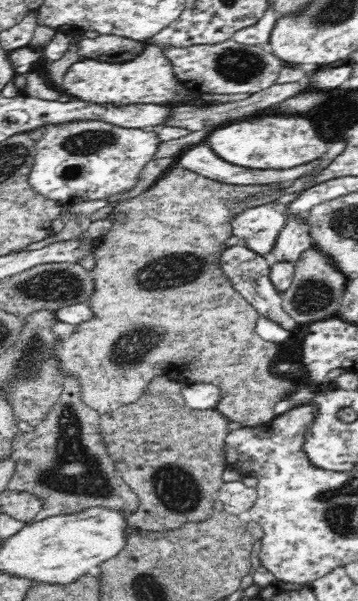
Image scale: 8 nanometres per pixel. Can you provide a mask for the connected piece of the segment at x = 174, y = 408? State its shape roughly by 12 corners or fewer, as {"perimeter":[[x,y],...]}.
{"perimeter":[[156,375],[100,414],[135,531],[206,521],[226,469],[225,415]]}

